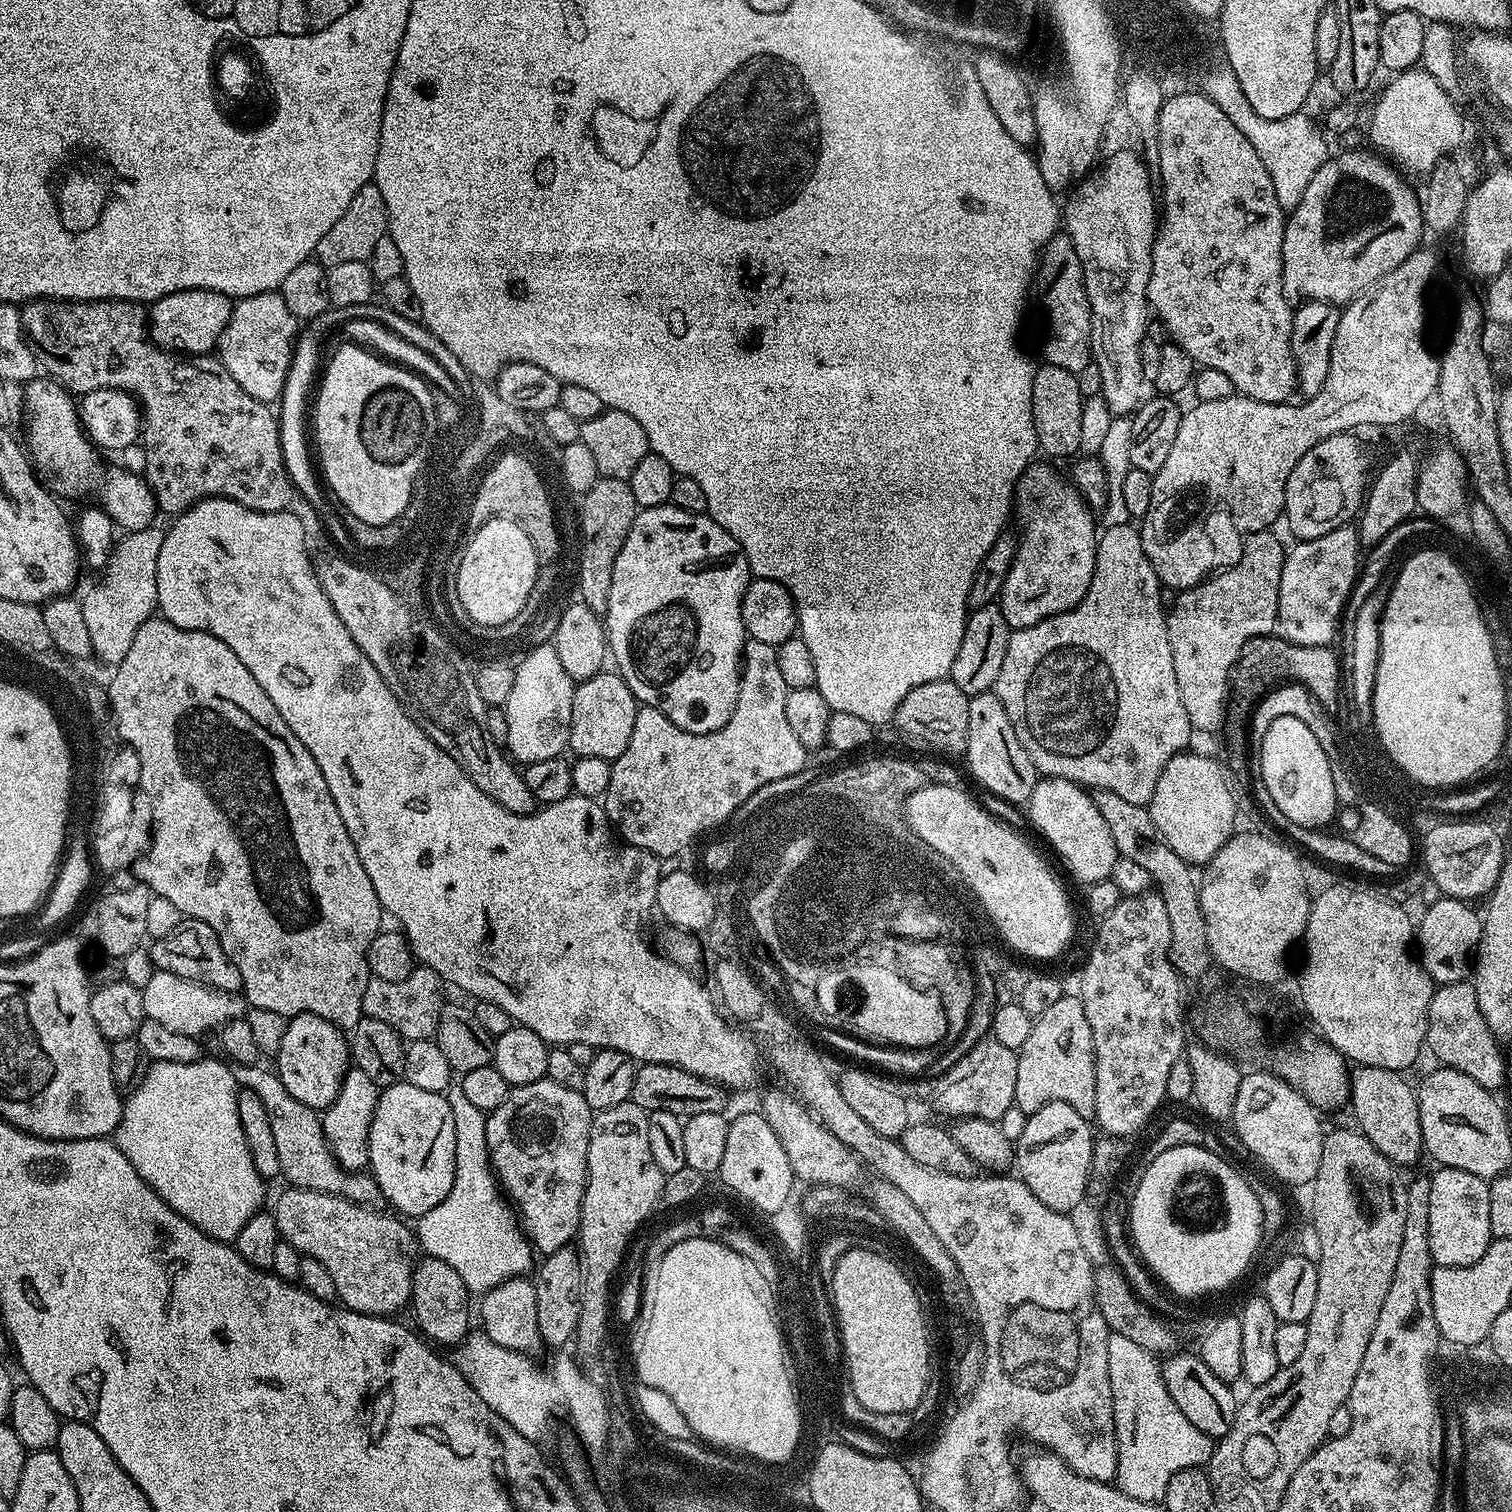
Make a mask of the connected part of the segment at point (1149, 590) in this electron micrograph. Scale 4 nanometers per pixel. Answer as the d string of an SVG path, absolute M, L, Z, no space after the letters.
M1127 523L1113 528L1104 528L1096 542L1096 565L1094 578L1090 582L1090 590L1086 590L1086 598L1078 602L1070 610L1062 614L1054 614L1034 626L1017 628L1012 633L1006 646L1006 658L1002 658L1002 670L998 670L995 694L1010 717L1010 726L1014 726L1014 734L1018 734L1018 742L1030 754L1037 773L1041 777L1053 780L1069 780L1088 790L1101 788L1110 790L1110 794L1118 794L1126 798L1126 802L1148 805L1154 794L1154 786L1158 786L1158 778L1170 762L1170 758L1179 756L1189 747L1188 739L1194 736L1190 718L1186 718L1186 706L1182 706L1182 694L1178 694L1178 677L1174 675L1174 654L1170 650L1168 637L1168 621L1166 604L1160 601L1162 585L1154 574L1154 566L1150 566L1150 558L1146 558L1146 550L1142 550L1142 538L1139 527Z

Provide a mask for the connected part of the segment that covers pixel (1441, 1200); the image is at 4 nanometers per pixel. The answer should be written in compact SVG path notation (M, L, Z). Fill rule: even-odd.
M1437 1167L1431 1173L1430 1186L1430 1254L1433 1265L1441 1268L1465 1268L1474 1266L1486 1254L1493 1242L1490 1230L1490 1190L1489 1181L1478 1178L1474 1174L1466 1174L1466 1170Z

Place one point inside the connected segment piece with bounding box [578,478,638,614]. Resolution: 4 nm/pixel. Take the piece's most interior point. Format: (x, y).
(610, 512)

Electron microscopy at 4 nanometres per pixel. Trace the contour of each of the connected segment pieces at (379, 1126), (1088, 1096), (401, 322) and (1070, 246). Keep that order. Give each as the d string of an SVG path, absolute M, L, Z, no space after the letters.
M407 1082L391 1084L389 1088L383 1089L370 1124L368 1168L380 1188L381 1197L385 1201L388 1199L401 1217L418 1218L426 1214L426 1210L434 1210L434 1206L438 1206L438 1202L450 1194L456 1173L454 1110L450 1110L447 1095L443 1092L431 1093L430 1090L422 1090Z
M1065 994L1046 1010L1046 1014L1032 1021L1030 1038L1018 1049L1018 1082L1014 1082L1015 1107L1034 1113L1050 1102L1066 1102L1074 1106L1078 1114L1095 1117L1094 1090L1096 1089L1096 1059L1090 1034L1090 1022L1086 1022L1086 1010L1082 1010L1079 995Z
M366 302L359 304L358 306L350 306L346 308L329 308L318 316L316 319L307 321L299 333L298 339L294 345L294 351L292 354L292 365L288 371L288 377L284 383L284 395L280 397L278 401L278 419L280 422L280 441L282 442L282 450L284 451L284 461L288 467L288 473L292 479L293 485L295 484L313 484L318 479L318 474L310 474L310 469L314 467L314 460L308 457L308 448L310 452L310 444L304 441L304 403L309 403L310 392L308 396L308 387L313 384L318 376L318 368L316 372L316 359L320 356L320 332L330 332L336 324L341 321L342 318L362 317L368 320L374 320L380 324L384 324L392 332L399 334L412 334L408 332L421 331L421 323L419 321L410 320L408 318L399 317L394 311L389 310L384 305L378 302Z
M1066 234L1050 238L1040 256L1038 288L1044 311L1044 357L1047 363L1077 373L1086 370L1092 359L1092 307L1084 285L1082 262L1074 242Z

